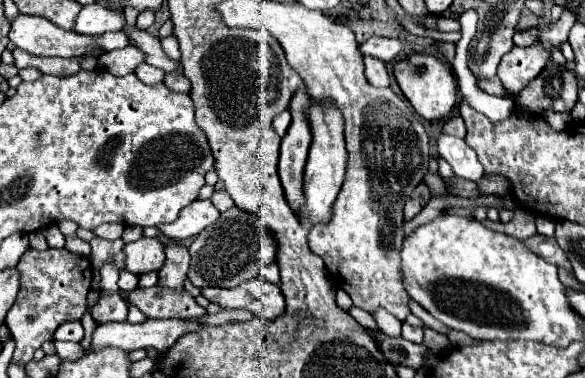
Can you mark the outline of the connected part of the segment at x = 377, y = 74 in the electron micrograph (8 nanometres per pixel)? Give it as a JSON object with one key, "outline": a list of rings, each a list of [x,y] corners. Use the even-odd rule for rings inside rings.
{"outline":[[[365,57],[365,73],[371,85],[375,87],[389,87],[389,73],[387,73],[387,65],[375,57]]]}

